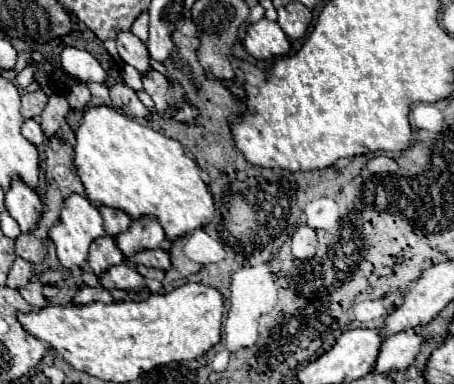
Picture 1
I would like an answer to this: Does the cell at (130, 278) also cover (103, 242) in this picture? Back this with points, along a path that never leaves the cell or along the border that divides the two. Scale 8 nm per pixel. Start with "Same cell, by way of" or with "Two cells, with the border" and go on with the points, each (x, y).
Two cells, with the border (100, 278), (103, 275), (103, 272), (107, 271), (110, 267), (119, 265), (120, 263), (125, 263), (126, 261)

